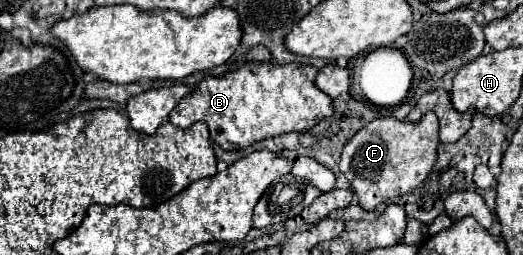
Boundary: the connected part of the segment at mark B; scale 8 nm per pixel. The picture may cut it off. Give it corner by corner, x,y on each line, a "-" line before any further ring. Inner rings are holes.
244,63
238,71
224,77
206,77
194,93
174,107
170,123
186,129
196,121
204,121
210,129
210,139
226,151
240,151
256,141
290,131
304,133
336,113
332,99
316,87
316,75
318,69
312,65

